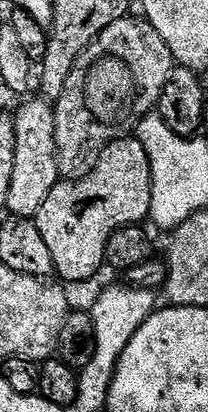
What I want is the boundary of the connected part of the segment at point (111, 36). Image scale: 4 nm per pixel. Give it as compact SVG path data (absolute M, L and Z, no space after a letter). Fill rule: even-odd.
M120 18L114 24L110 24L106 32L96 37L84 49L82 56L78 56L74 68L70 68L66 88L62 88L62 96L55 99L54 144L61 179L75 180L86 177L91 172L96 155L100 151L114 140L129 137L140 125L140 121L159 107L162 88L166 88L166 80L174 69L172 53L166 40L162 40L162 36L154 32L152 25L137 18Z

